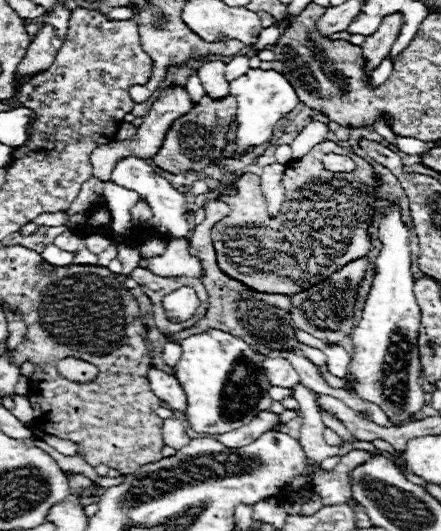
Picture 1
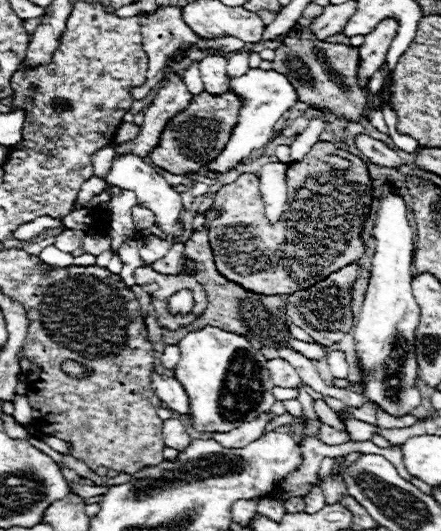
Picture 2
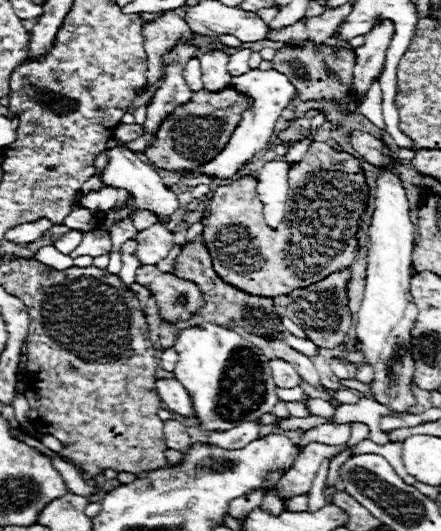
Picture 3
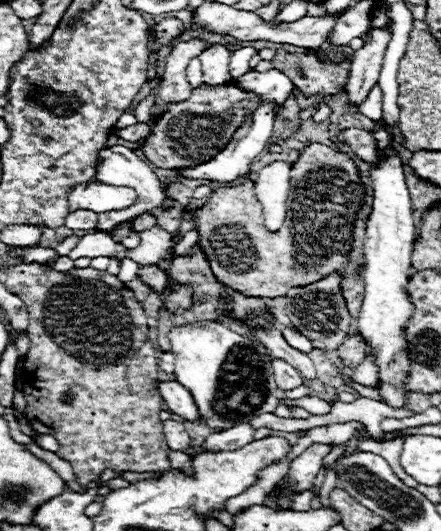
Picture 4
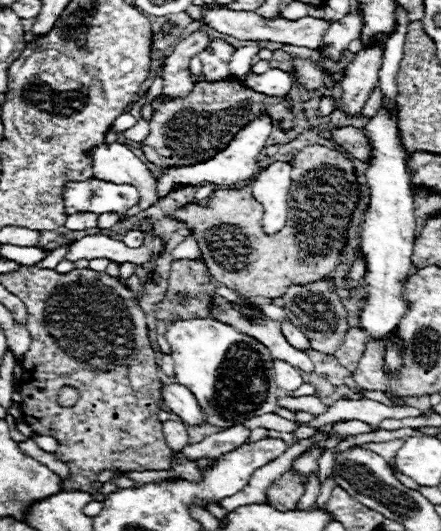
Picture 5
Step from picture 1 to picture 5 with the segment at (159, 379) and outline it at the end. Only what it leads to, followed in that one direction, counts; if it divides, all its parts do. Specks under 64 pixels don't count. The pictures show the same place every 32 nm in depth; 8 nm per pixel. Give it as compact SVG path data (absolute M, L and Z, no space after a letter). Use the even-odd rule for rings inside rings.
M170 384L162 388L162 398L168 404L168 408L180 416L180 420L188 426L202 426L206 424L204 412L200 410L200 404L196 402L194 394L184 388L182 384Z

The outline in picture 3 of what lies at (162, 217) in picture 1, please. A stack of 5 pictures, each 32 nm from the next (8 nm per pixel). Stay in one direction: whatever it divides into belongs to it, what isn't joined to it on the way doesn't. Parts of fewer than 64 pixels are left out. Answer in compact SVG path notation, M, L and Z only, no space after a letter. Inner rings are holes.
M114 146L114 148L108 150L108 164L106 164L106 168L102 170L102 174L100 174L100 180L102 180L104 184L108 184L108 186L128 188L128 190L132 190L132 192L136 194L136 201L131 209L123 211L108 210L97 214L97 227L101 230L107 231L116 220L120 220L120 218L124 218L124 216L132 216L135 210L152 210L152 212L156 212L156 214L160 214L160 216L170 216L170 214L174 214L174 210L178 210L178 200L176 200L176 196L168 190L168 186L162 182L162 178L156 174L156 170L154 170L150 164L142 162L142 160L138 158L138 154L130 152L130 150L124 148L124 146Z

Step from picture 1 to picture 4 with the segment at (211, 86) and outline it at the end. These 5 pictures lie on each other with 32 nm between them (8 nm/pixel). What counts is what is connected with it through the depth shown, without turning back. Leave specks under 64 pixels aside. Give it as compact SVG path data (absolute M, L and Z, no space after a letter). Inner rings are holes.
M212 44L206 48L198 58L202 60L202 72L204 72L204 82L206 84L224 84L230 82L232 76L228 72L228 62L230 62L232 50L226 44Z

